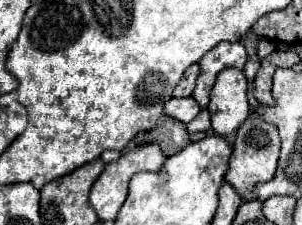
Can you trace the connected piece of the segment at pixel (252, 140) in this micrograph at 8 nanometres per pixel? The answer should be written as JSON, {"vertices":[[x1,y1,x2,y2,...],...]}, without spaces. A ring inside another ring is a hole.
{"vertices":[[251,112,249,118,237,130,237,138,235,138,235,144,233,144,231,166,225,174,225,180,237,190,237,194,243,200,251,200,253,198,253,188,275,176,277,160,279,160,279,148,281,148,281,140,279,140,277,128,273,124,265,122,263,118,257,118,255,112]]}

